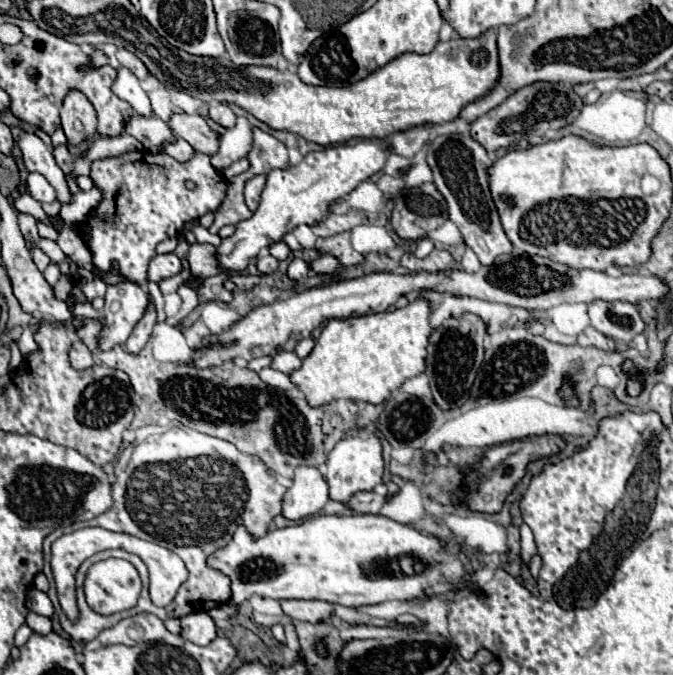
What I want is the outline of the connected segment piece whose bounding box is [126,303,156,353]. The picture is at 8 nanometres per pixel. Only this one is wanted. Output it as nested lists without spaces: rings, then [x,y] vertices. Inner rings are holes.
[[[150,303],[150,305],[146,307],[144,317],[136,323],[132,335],[130,335],[128,341],[126,341],[126,349],[128,349],[130,353],[138,353],[138,351],[146,345],[146,341],[148,341],[150,335],[152,335],[154,323],[156,323],[156,309],[154,309],[154,303]]]

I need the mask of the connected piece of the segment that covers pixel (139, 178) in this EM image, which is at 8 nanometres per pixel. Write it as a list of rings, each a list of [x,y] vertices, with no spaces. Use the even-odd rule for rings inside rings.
[[[132,151],[120,157],[106,157],[92,163],[90,177],[102,189],[104,197],[96,207],[96,217],[88,219],[80,229],[88,237],[88,249],[94,257],[96,269],[110,269],[112,261],[118,263],[120,273],[134,283],[146,283],[146,271],[150,259],[156,255],[156,245],[168,237],[176,237],[186,221],[196,221],[204,213],[214,213],[226,197],[226,179],[210,165],[210,157],[196,153],[188,163],[178,163],[166,153],[152,155],[148,151]],[[194,181],[196,187],[190,191],[184,183]]]

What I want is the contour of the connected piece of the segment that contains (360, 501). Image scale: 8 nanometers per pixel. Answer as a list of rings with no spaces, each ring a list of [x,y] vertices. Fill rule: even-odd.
[[[374,491],[370,493],[356,493],[352,499],[350,499],[350,509],[354,509],[356,513],[378,513],[382,509],[382,505],[386,503],[388,497],[382,497]]]

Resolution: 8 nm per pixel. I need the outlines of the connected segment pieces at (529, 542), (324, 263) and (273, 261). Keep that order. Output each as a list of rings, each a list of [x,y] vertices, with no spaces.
[[[526,523],[520,525],[520,535],[522,535],[522,559],[530,563],[530,557],[536,553],[536,545],[534,545],[534,535]]]
[[[322,255],[314,261],[310,261],[308,267],[310,267],[310,273],[314,273],[314,275],[326,275],[326,273],[334,273],[338,269],[338,261],[332,255]]]
[[[262,253],[262,255],[256,259],[256,267],[258,267],[260,273],[264,273],[264,275],[272,275],[272,273],[278,269],[278,259],[272,257],[272,255]]]

